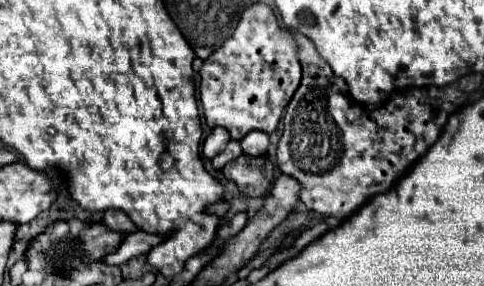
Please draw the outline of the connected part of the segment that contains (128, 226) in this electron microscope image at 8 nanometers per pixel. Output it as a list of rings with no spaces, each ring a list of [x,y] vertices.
[[[106,210],[104,212],[104,226],[112,232],[130,234],[136,230],[136,226],[130,222],[130,218],[122,210]]]

